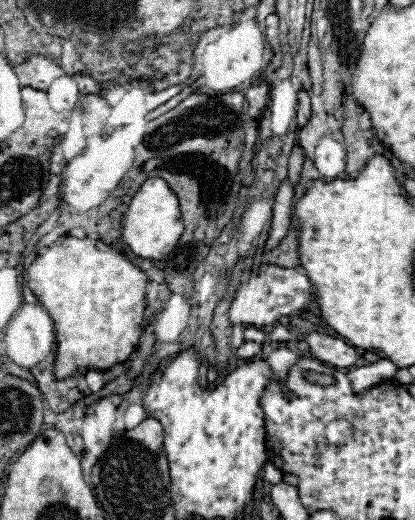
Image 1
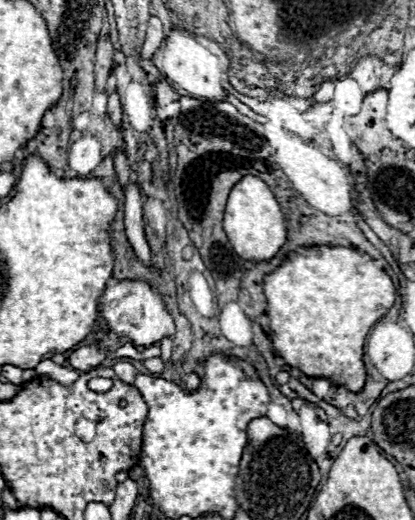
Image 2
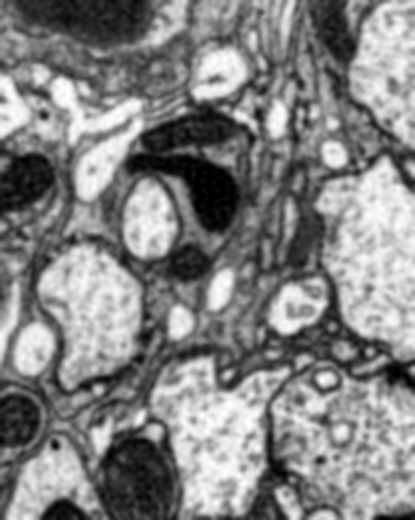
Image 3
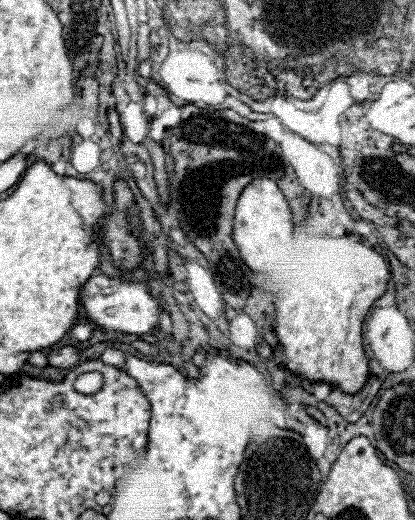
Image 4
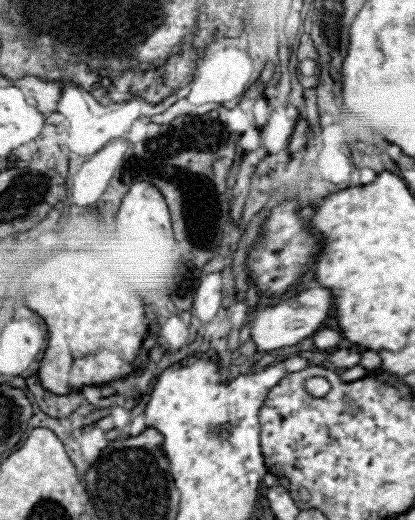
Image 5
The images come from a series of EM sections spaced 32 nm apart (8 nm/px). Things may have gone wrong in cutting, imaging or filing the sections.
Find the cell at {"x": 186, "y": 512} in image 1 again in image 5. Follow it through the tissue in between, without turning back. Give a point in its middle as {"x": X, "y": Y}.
{"x": 211, "y": 431}

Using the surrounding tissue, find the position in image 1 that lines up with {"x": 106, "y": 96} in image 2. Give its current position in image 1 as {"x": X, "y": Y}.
{"x": 312, "y": 99}

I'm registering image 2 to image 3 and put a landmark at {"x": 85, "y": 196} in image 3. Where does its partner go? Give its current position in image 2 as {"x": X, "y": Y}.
{"x": 335, "y": 207}

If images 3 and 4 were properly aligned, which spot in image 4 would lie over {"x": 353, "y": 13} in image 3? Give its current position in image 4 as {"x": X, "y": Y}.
{"x": 63, "y": 14}

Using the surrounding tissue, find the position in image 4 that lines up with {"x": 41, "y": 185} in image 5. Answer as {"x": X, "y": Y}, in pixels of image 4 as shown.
{"x": 369, "y": 172}

